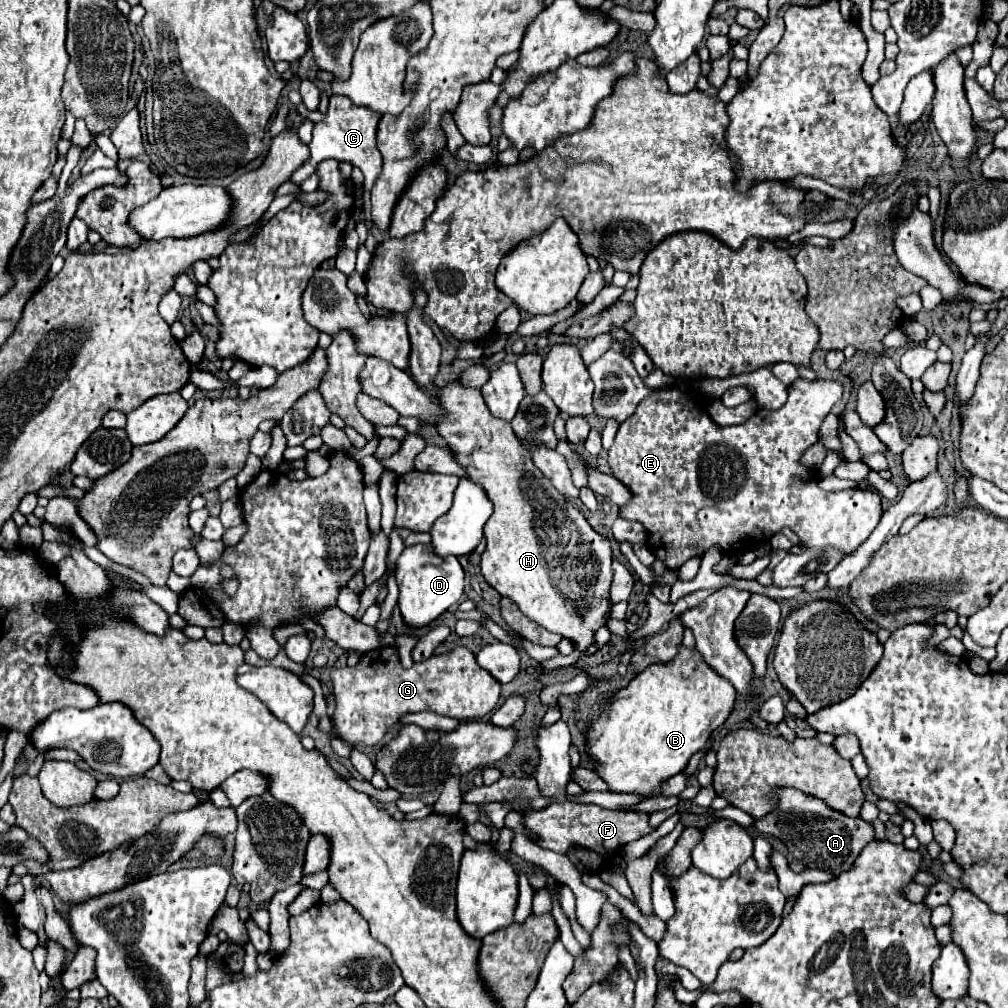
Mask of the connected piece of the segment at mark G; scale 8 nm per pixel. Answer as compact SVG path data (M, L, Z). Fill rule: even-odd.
M384 646L362 654L356 666L332 668L334 686L334 728L340 738L354 746L376 746L386 732L398 724L398 718L412 712L434 712L458 720L478 720L488 716L500 698L500 682L478 666L472 650L458 646L446 654L430 656L424 662L414 662L412 668L402 668L398 650Z

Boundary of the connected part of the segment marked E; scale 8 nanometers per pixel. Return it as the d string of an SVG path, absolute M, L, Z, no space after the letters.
M798 378L788 386L788 400L782 408L760 408L744 424L718 426L708 416L702 405L702 396L696 390L654 390L638 404L636 412L620 424L614 444L608 450L612 474L636 494L632 506L624 506L620 516L626 520L638 520L650 530L648 550L670 570L680 568L692 556L702 556L714 544L724 552L738 552L738 548L744 546L740 542L742 536L752 536L752 540L762 542L780 528L796 532L800 544L806 548L836 548L846 554L854 552L880 522L884 512L880 494L862 488L824 492L818 488L816 470L798 464L800 456L818 442L820 424L840 396L842 384L834 380Z

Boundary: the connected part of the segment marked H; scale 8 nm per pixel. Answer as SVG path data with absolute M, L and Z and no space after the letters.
M450 382L440 396L446 408L446 420L440 420L438 432L446 444L452 446L460 464L466 466L468 478L484 486L488 498L494 504L494 514L484 526L486 552L482 554L480 570L484 580L500 594L518 604L520 612L532 622L544 626L550 632L572 638L576 650L586 650L592 644L594 632L606 624L610 616L610 582L612 582L612 550L610 540L598 534L582 512L570 506L564 496L550 484L550 480L534 466L530 454L516 440L512 426L492 418L482 400L482 394L474 388L464 388L458 382Z

